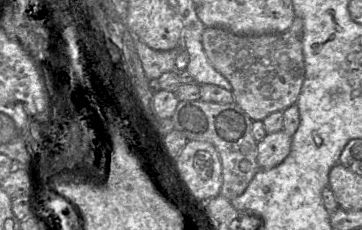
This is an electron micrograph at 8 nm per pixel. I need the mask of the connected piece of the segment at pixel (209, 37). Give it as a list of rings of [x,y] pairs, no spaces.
[[[206,27],[201,37],[211,65],[232,86],[235,102],[254,120],[296,104],[305,77],[302,43],[289,31],[279,34],[243,36],[226,29]]]

